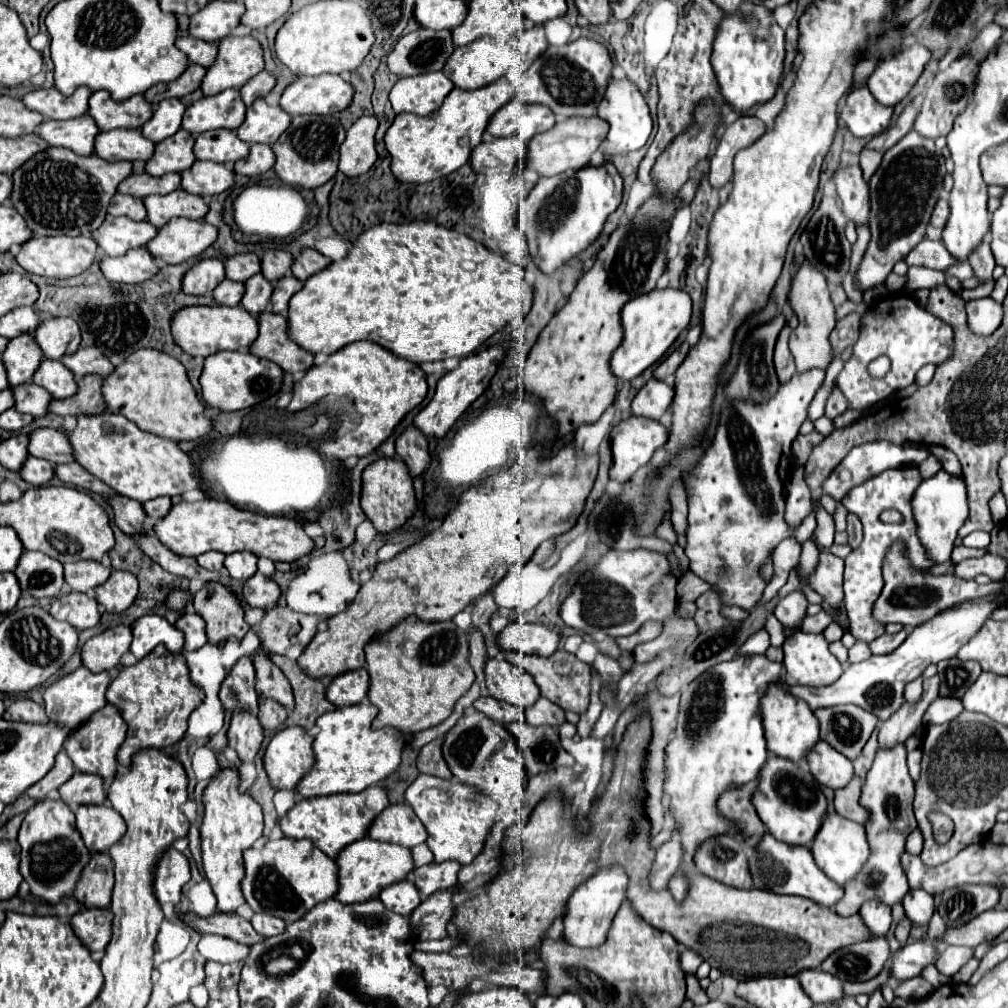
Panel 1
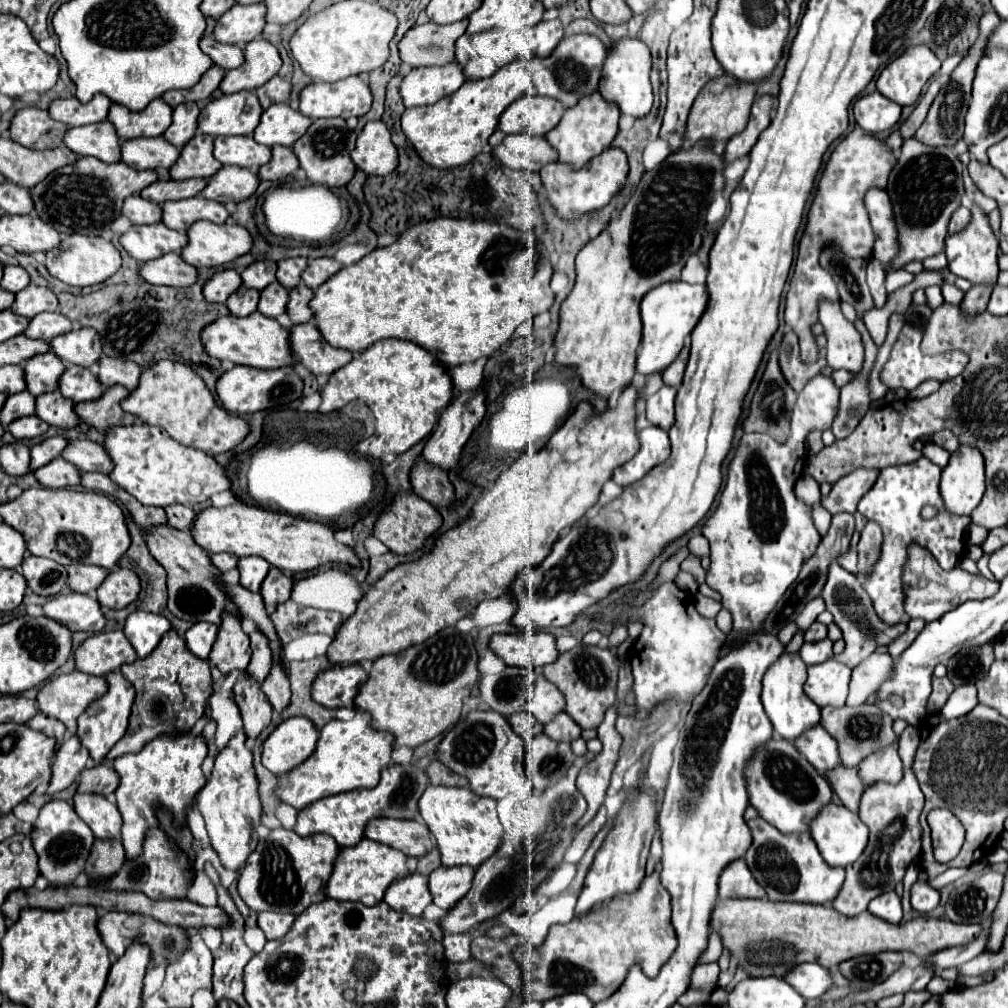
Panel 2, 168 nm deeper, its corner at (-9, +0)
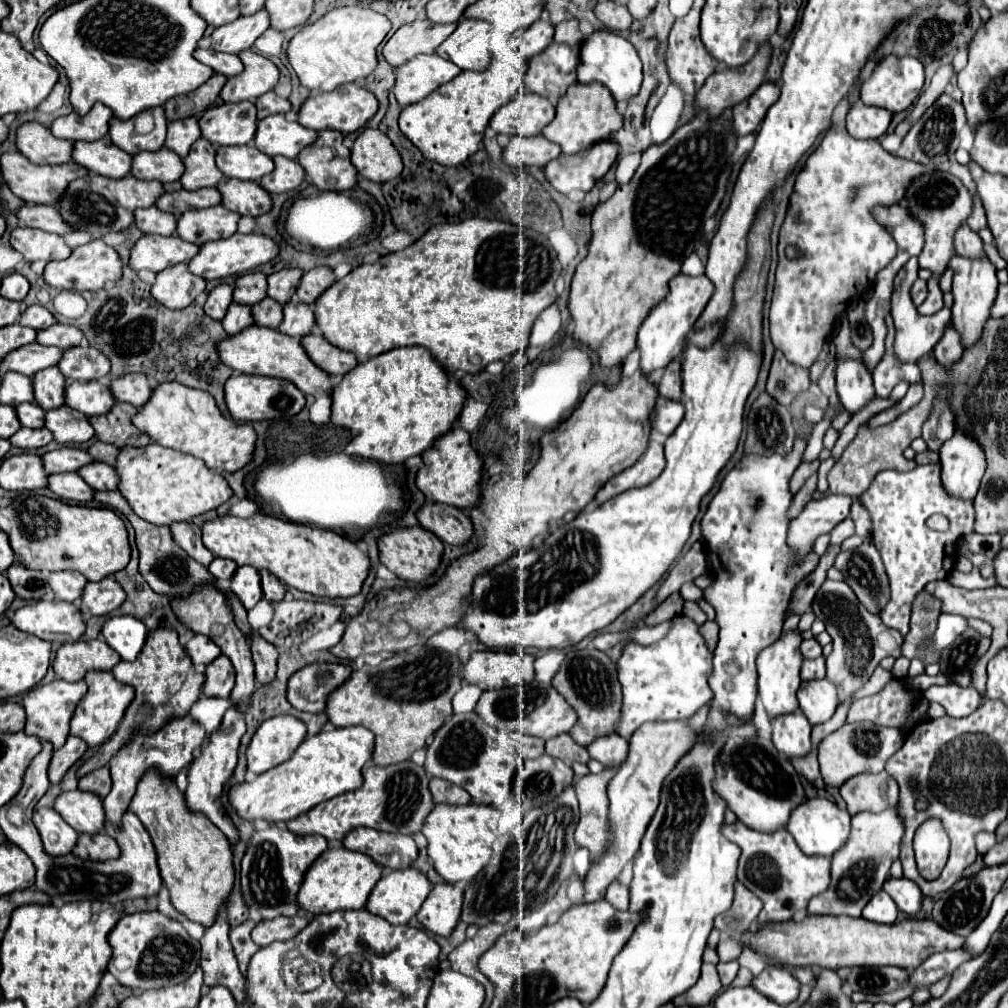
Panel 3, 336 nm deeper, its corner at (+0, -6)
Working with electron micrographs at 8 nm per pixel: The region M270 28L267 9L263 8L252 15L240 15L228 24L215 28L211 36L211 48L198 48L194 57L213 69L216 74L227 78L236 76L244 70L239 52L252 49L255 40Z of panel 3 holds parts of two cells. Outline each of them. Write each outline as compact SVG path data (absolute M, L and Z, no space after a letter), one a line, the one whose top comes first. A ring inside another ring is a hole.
M266 8L252 15L240 15L232 22L214 29L211 36L211 49L239 55L242 50L252 49L255 40L267 28L270 28L270 19Z
M198 48L194 51L194 57L198 62L202 62L213 69L216 74L223 74L227 78L236 76L244 70L238 54L229 54L224 52L216 52L211 48Z

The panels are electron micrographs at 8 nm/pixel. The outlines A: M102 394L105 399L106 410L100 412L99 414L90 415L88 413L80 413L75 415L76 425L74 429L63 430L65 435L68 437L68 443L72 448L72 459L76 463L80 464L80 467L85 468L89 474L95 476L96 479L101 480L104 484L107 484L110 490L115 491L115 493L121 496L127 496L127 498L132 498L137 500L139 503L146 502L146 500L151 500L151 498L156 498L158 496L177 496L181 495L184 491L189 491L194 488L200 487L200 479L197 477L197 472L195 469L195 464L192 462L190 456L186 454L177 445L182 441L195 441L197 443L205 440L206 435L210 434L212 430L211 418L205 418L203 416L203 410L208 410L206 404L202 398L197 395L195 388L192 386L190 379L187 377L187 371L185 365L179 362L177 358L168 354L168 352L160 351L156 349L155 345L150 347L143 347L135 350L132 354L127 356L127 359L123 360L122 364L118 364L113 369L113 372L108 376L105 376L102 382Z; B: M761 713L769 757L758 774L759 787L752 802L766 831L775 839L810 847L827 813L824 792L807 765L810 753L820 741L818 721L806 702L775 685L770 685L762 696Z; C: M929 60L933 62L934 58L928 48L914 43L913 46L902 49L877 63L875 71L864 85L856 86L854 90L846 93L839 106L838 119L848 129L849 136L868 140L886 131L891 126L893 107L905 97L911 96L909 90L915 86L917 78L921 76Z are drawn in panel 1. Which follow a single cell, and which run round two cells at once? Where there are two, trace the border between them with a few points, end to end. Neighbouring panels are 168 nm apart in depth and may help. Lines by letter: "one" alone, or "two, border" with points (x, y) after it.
A: two, border (106, 410), (119, 413), (130, 419), (139, 428), (173, 439), (177, 443)
B: two, border (769, 754), (771, 753), (779, 758), (784, 758), (789, 762), (800, 765), (806, 764)
C: two, border (863, 85), (868, 88), (870, 93), (880, 103), (892, 107)

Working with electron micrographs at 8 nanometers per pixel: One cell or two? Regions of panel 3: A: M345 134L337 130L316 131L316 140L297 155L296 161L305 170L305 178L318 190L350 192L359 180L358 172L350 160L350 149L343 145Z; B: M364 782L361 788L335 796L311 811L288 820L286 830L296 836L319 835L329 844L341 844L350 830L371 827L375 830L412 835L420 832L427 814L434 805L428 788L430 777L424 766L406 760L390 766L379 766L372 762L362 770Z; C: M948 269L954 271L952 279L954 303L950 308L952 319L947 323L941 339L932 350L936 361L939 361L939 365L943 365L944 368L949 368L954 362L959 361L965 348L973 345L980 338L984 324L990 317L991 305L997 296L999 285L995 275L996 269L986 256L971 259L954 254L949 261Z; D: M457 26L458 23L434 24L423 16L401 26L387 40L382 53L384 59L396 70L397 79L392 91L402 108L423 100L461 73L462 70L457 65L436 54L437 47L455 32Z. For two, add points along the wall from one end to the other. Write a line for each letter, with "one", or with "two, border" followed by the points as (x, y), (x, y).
A: one
B: one
C: two, border (951, 320), (954, 327), (961, 334), (964, 348)
D: two, border (435, 54), (419, 53), (395, 69)

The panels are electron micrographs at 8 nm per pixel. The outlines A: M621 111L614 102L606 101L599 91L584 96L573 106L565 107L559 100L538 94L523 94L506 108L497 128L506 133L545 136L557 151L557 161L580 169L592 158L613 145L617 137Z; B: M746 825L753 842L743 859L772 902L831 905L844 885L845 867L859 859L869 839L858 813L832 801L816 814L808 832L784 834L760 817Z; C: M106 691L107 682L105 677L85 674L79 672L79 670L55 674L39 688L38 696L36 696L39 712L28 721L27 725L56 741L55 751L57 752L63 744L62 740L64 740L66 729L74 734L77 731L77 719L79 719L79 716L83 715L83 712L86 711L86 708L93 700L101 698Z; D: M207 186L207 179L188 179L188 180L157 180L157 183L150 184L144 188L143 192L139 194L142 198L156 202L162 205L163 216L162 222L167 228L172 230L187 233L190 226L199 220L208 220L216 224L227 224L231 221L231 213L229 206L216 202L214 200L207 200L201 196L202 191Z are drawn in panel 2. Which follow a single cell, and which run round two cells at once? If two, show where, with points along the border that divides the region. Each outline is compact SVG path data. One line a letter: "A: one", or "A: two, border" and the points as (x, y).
A: two, border (565, 107), (559, 122), (544, 135)
B: two, border (809, 831), (821, 857), (829, 864), (844, 867)
C: two, border (39, 712), (57, 719), (67, 728)
D: two, border (200, 195), (177, 200), (171, 199), (162, 205)

